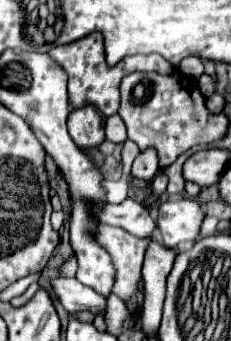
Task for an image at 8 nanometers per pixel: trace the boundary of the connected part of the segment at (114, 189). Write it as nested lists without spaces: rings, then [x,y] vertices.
[[[123,176],[119,182],[113,182],[113,180],[103,180],[101,182],[103,190],[105,190],[105,196],[109,202],[117,204],[117,202],[123,202],[127,198],[127,178]]]

